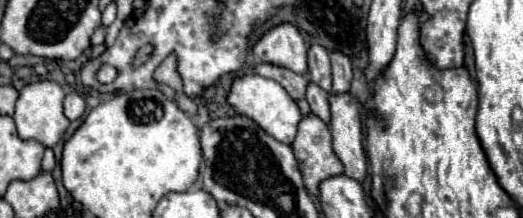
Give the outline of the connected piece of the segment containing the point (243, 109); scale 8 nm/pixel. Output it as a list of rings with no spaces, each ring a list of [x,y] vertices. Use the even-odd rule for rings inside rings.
[[[245,75],[245,77],[233,81],[227,101],[229,101],[229,105],[233,105],[235,113],[251,117],[271,137],[279,139],[285,145],[293,143],[293,139],[297,135],[297,125],[303,119],[303,115],[301,115],[297,103],[293,103],[293,99],[289,99],[289,95],[285,95],[285,89],[279,83],[273,83],[271,79],[265,79],[261,75]]]

